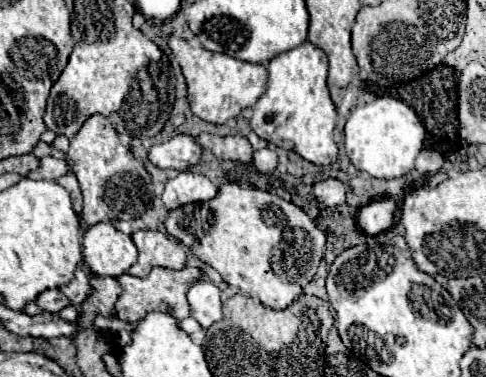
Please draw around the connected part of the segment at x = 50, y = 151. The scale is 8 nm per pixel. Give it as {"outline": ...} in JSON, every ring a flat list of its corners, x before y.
{"outline":[[43,141,33,149,33,155,35,157,55,157,55,159,61,159,61,161,67,159,67,155,63,151,59,151,51,143,43,143]]}

